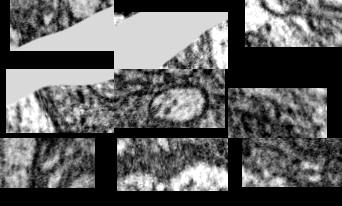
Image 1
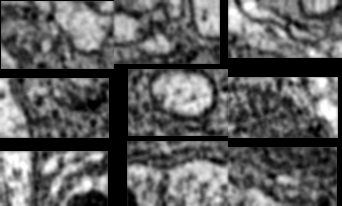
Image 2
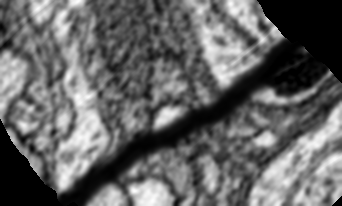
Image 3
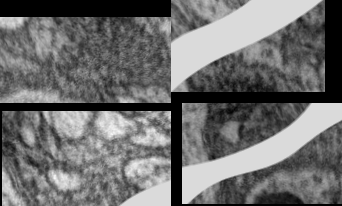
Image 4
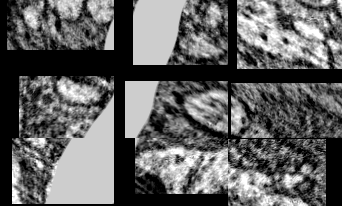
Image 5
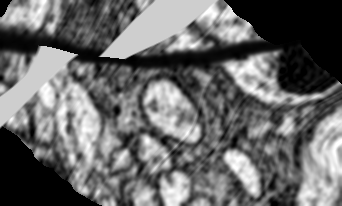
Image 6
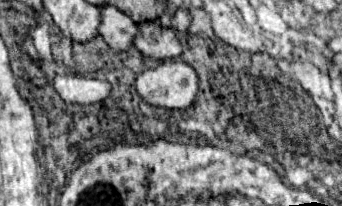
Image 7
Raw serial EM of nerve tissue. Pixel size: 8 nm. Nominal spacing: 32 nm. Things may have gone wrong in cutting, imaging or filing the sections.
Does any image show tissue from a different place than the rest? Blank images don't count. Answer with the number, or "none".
none

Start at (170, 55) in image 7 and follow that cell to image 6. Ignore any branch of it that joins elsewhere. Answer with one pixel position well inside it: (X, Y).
(152, 152)

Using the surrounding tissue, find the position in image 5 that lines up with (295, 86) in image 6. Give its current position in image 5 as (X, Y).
(143, 187)

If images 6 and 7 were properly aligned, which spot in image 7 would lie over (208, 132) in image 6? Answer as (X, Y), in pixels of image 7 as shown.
(133, 96)

